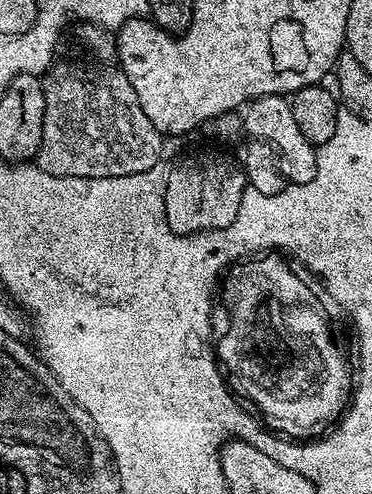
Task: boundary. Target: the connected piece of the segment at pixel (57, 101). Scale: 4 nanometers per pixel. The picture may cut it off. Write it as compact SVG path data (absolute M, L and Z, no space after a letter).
M56 60L42 78L42 83L45 91L45 123L41 127L41 147L37 158L41 171L58 177L105 179L144 173L164 160L164 134L159 133L157 127L149 123L149 115L141 111L137 91L133 91L133 83L129 83L122 69L94 69L91 65L74 65L71 61Z

